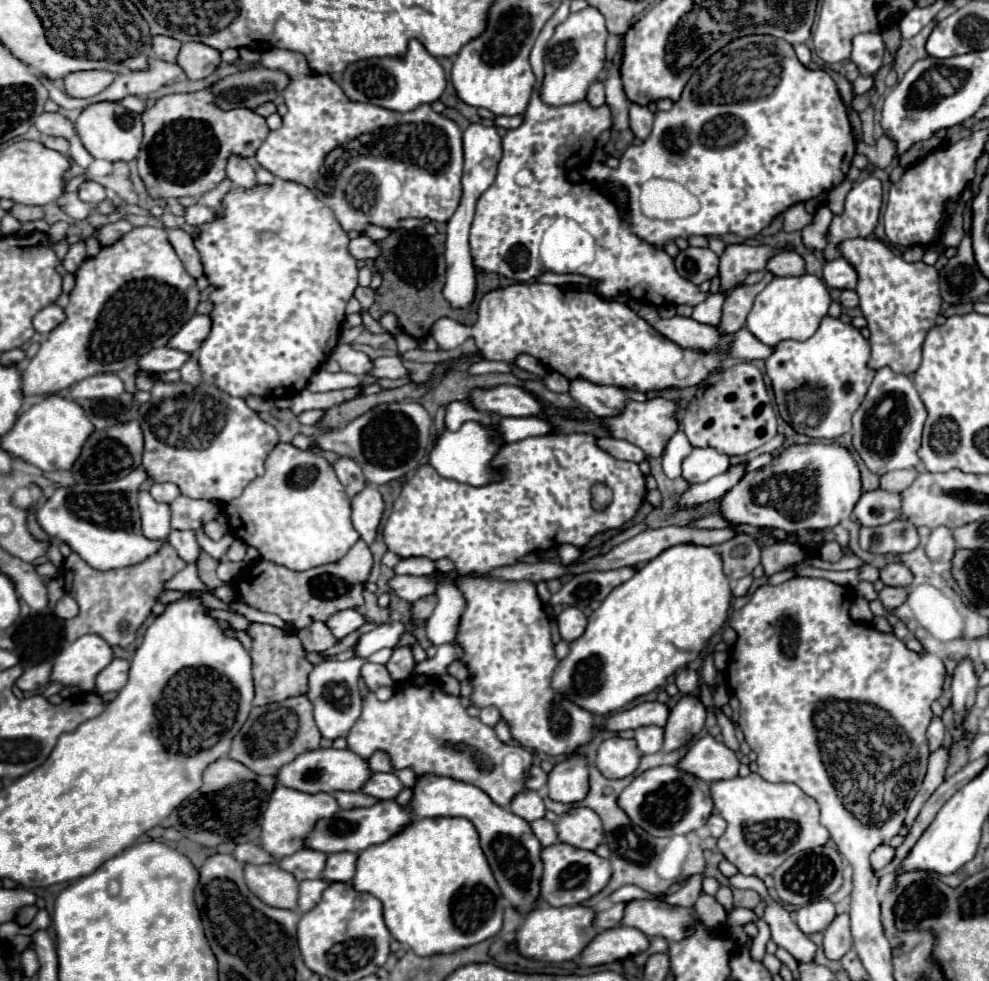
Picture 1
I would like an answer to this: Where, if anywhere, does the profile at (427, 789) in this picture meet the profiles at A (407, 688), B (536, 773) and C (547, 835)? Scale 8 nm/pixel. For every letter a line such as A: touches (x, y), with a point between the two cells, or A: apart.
A: touches (466, 783)
B: apart
C: touches (535, 835)

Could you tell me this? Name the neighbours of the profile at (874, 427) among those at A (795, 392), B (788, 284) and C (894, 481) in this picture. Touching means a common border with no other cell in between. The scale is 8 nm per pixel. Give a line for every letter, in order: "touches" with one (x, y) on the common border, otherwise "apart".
A: touches (861, 402)
B: apart
C: touches (901, 468)

